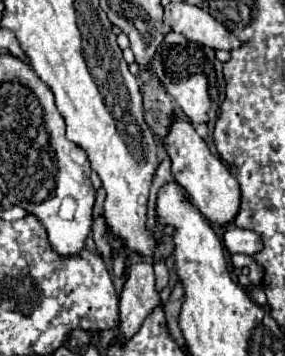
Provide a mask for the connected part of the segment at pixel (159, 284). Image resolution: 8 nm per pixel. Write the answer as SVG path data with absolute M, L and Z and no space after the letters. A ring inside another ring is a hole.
M158 259L154 263L154 273L156 273L156 289L162 291L162 287L166 287L166 283L168 283L168 267L166 267L164 259Z

